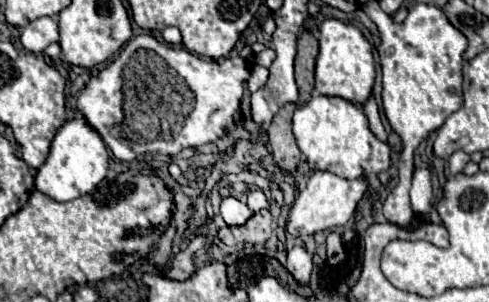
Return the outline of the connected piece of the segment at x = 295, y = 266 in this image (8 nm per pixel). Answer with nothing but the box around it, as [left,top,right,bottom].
[286,247,312,285]

